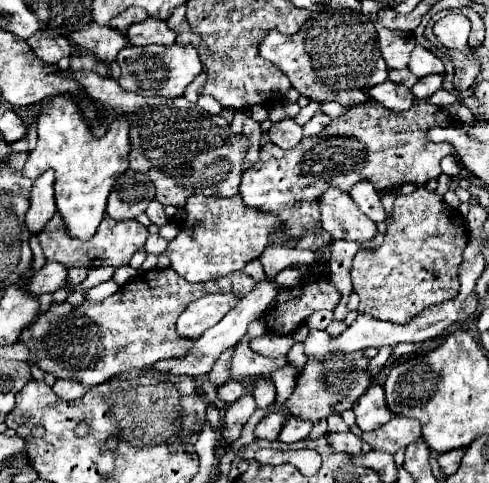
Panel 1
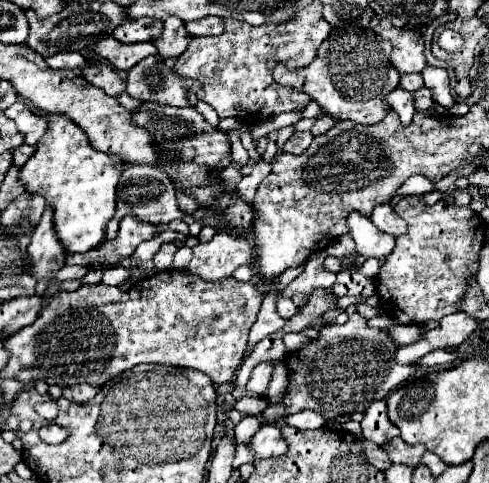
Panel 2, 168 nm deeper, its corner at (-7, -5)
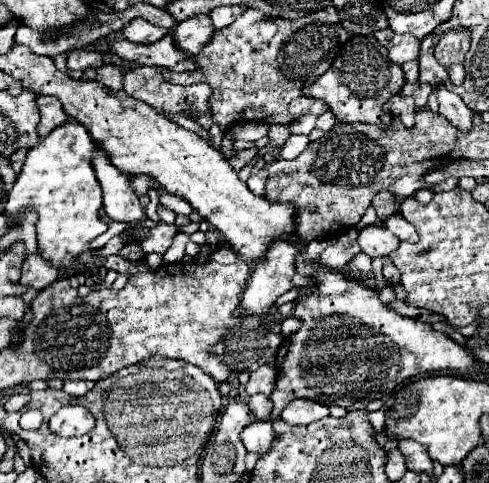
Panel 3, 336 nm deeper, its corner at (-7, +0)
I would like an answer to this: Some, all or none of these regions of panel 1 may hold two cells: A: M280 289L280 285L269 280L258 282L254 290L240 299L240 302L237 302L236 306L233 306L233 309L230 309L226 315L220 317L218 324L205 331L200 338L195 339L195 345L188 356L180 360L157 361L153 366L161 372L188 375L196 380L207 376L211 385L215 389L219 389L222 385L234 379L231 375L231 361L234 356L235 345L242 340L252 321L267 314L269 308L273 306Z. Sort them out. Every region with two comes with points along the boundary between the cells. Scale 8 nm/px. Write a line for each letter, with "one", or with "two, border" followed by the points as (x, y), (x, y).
A: two, border (233, 347), (226, 348), (217, 357), (207, 375)

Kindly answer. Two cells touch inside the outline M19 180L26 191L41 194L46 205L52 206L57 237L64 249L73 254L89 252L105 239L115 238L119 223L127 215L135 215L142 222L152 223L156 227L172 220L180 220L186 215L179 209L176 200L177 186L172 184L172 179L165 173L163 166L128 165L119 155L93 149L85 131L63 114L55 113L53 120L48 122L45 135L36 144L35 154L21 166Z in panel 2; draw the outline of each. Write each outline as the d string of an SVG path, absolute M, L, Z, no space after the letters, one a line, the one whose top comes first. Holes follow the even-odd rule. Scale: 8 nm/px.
M55 113L36 151L19 172L26 191L44 196L54 210L55 232L66 251L73 254L94 250L106 239L107 223L116 212L119 177L128 163L119 155L100 152L88 143L85 131L63 114Z
M130 164L125 167L117 184L116 212L112 220L107 223L106 239L113 239L117 236L119 223L127 215L135 215L135 218L142 222L152 223L156 227L184 218L186 214L179 209L176 189L177 186L172 184L172 179L165 173L163 166Z

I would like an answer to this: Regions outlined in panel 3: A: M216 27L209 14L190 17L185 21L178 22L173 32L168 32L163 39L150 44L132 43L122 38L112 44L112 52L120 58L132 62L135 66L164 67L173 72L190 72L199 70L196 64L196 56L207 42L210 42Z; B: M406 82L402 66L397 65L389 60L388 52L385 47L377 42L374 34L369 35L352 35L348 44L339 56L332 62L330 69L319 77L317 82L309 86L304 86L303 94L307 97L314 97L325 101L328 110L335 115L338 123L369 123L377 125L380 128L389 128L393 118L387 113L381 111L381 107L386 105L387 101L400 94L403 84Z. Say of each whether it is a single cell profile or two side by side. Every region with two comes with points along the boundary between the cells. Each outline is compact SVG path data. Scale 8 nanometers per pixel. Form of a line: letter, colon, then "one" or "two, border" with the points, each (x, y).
A: two, border (173, 32), (175, 45), (181, 51), (195, 56)
B: one

